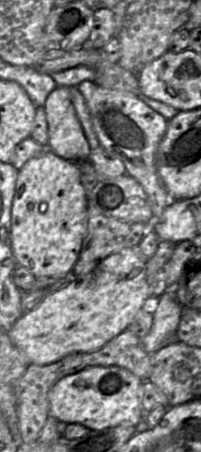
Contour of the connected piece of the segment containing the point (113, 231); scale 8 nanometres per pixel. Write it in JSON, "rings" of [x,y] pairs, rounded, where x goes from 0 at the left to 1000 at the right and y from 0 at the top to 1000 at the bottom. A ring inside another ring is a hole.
{"rings":[[[433,447],[433,509],[363,593],[373,617],[443,611],[542,564],[627,549],[682,549],[716,524],[721,500],[716,493],[632,493],[527,480],[463,449]]]}

